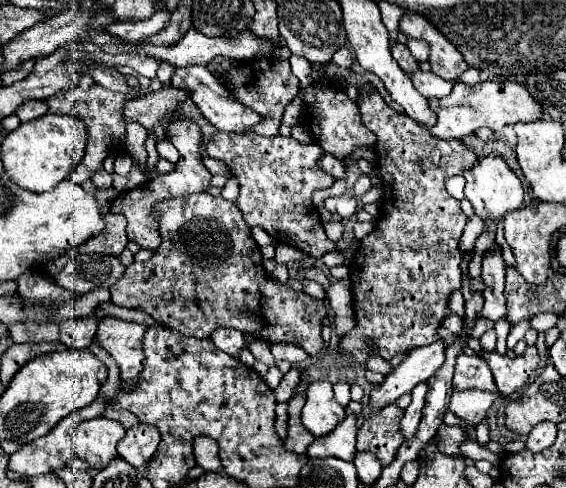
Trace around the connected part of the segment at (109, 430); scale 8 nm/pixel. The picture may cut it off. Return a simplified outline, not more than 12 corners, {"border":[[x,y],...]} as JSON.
{"border":[[102,416],[72,434],[74,452],[102,470],[124,438],[124,426]]}

